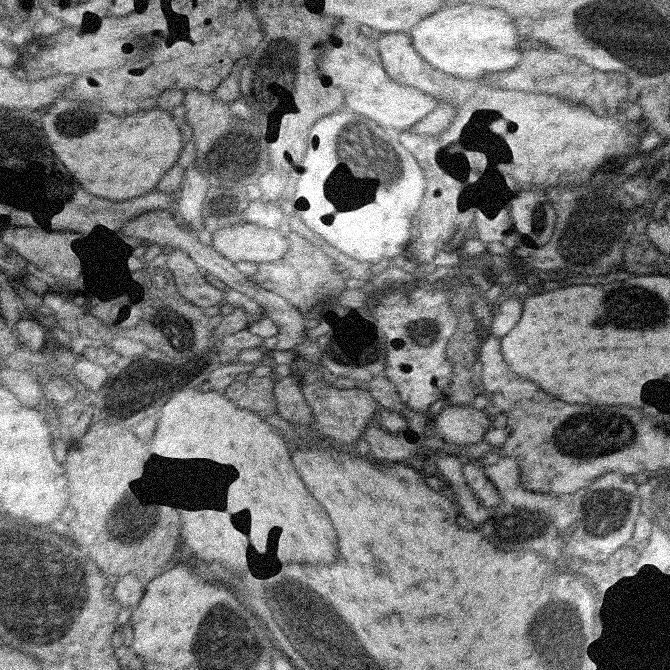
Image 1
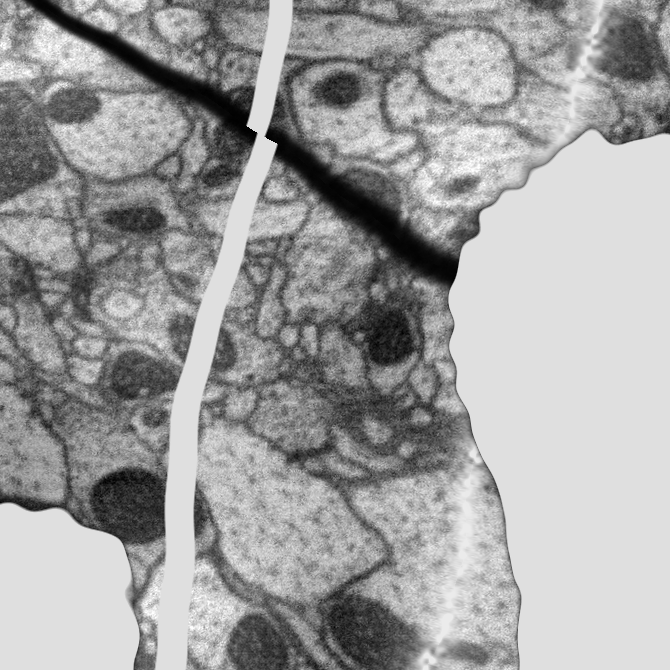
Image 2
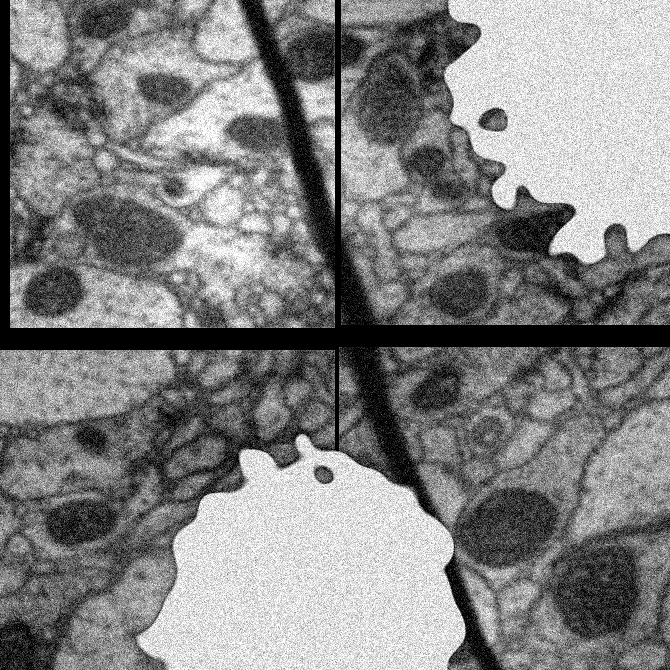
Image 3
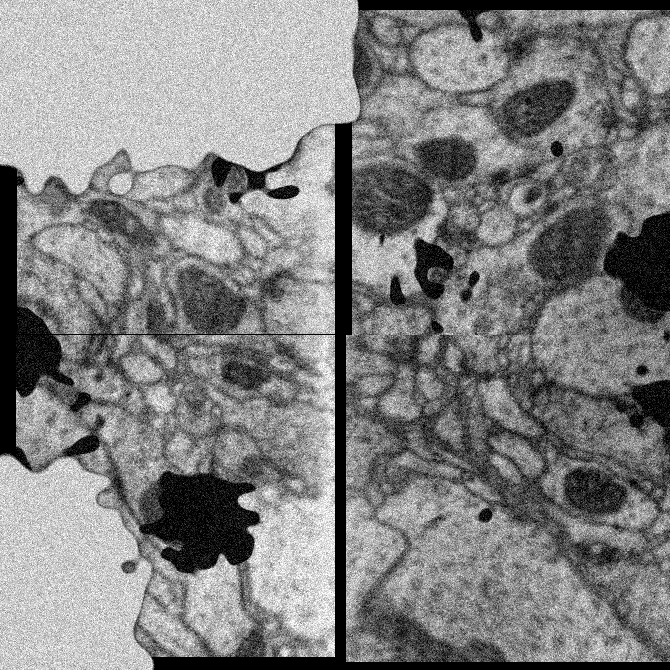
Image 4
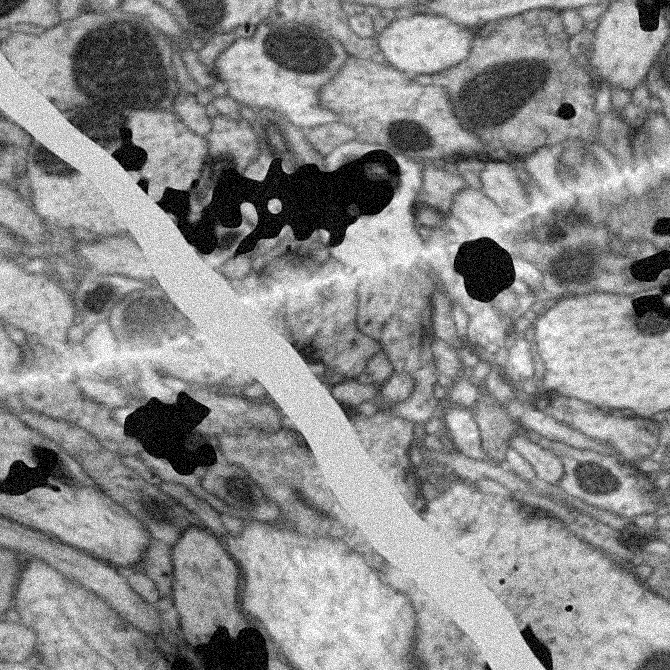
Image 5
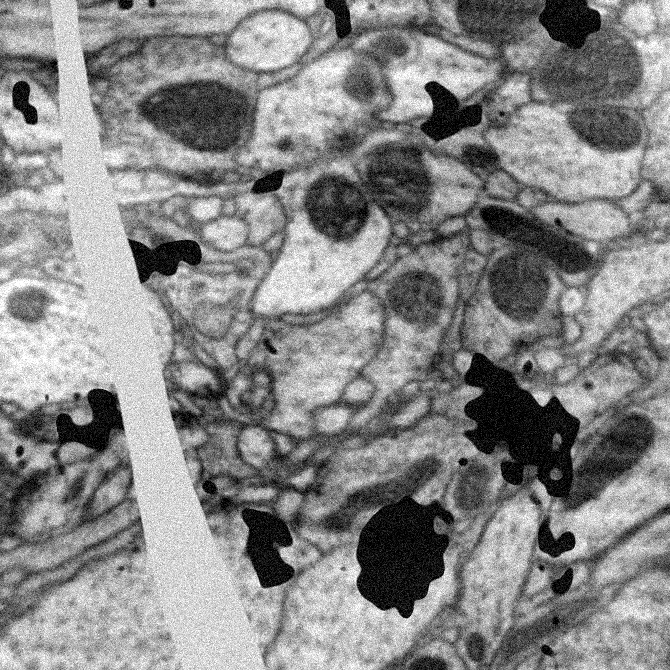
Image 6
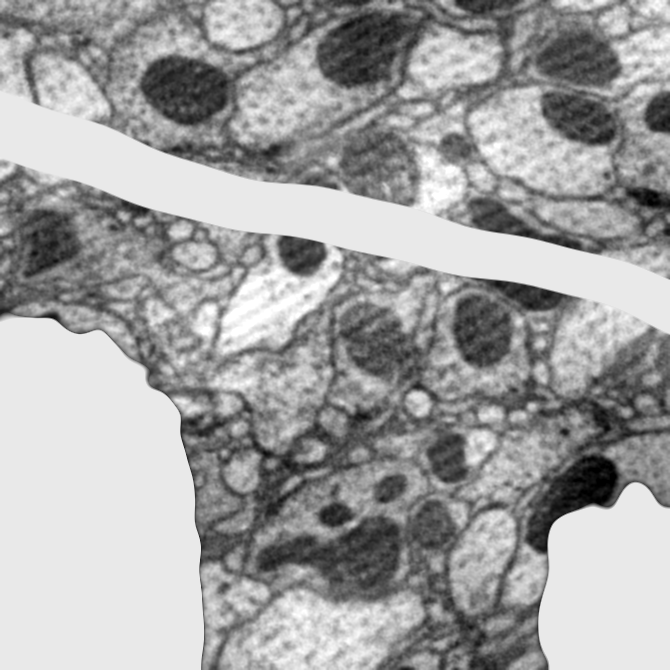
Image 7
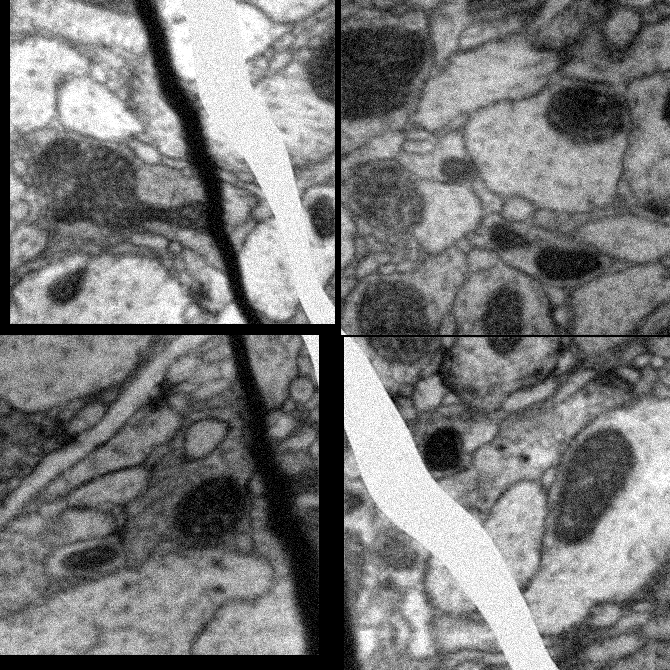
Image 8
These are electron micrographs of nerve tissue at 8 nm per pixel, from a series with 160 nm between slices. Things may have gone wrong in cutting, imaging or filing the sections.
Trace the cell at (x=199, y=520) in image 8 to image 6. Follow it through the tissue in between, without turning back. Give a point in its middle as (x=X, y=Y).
(x=220, y=457)

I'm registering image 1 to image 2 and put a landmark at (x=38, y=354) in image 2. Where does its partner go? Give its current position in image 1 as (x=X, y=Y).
(x=57, y=373)

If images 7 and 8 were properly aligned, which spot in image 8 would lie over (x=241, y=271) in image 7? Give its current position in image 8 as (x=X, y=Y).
(x=239, y=231)

